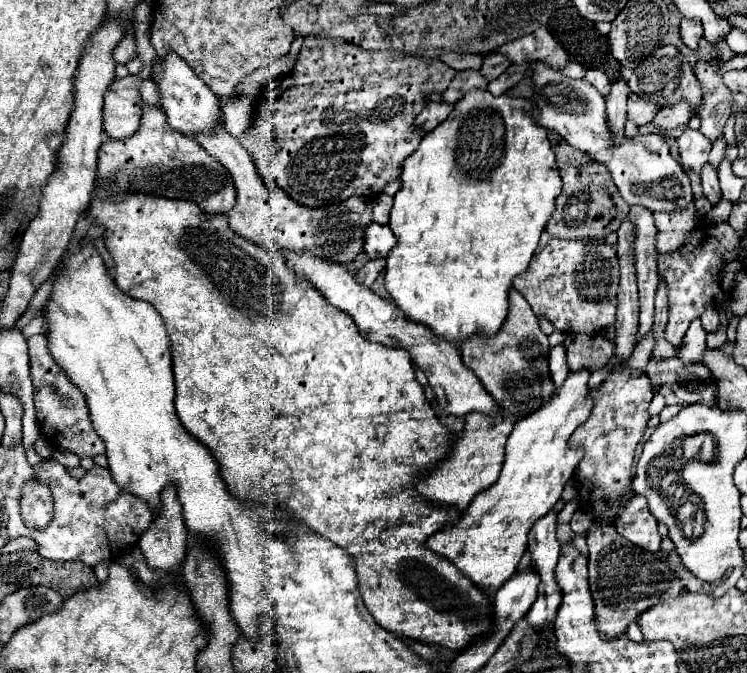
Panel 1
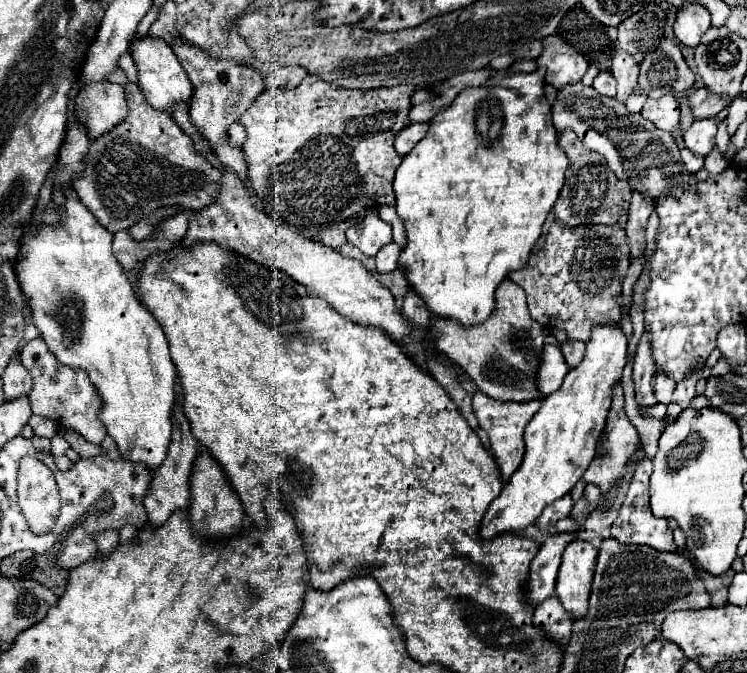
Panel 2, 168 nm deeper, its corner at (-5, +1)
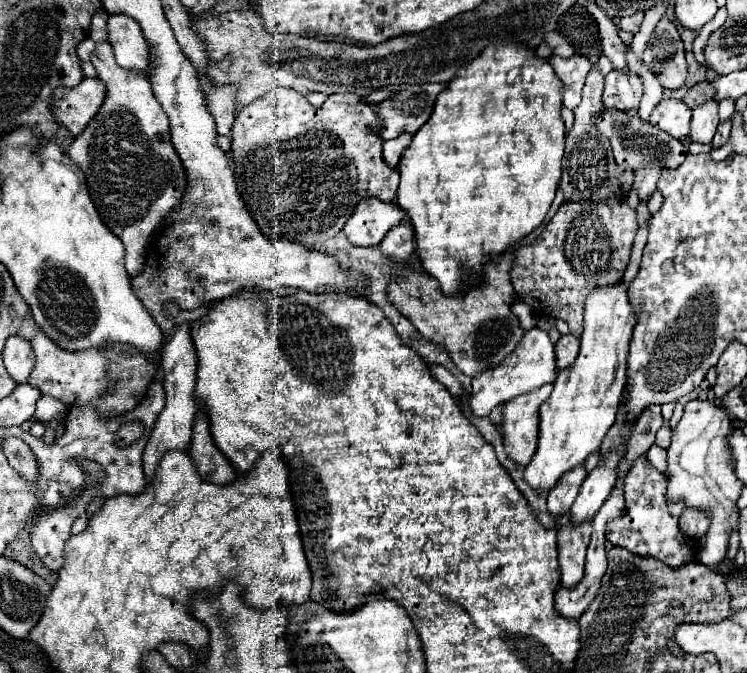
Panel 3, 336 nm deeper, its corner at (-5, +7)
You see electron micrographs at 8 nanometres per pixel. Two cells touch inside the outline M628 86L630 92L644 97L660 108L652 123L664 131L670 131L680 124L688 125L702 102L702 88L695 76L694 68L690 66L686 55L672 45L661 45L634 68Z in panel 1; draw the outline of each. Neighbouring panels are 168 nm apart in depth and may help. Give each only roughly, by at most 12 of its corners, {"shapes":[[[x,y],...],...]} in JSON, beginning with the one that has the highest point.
{"shapes":[[[661,45],[633,69],[630,92],[658,108],[686,101],[702,88],[686,55]],[[686,101],[660,108],[652,121],[670,131],[695,115]]]}

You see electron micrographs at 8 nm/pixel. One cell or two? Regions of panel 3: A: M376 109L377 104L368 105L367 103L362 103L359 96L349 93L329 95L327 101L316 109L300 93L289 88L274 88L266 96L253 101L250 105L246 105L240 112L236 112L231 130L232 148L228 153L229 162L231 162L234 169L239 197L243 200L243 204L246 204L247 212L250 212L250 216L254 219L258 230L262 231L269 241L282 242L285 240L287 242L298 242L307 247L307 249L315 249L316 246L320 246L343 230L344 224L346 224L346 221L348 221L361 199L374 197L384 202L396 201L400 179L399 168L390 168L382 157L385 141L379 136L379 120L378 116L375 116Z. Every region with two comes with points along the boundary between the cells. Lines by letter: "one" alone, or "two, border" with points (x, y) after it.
A: one

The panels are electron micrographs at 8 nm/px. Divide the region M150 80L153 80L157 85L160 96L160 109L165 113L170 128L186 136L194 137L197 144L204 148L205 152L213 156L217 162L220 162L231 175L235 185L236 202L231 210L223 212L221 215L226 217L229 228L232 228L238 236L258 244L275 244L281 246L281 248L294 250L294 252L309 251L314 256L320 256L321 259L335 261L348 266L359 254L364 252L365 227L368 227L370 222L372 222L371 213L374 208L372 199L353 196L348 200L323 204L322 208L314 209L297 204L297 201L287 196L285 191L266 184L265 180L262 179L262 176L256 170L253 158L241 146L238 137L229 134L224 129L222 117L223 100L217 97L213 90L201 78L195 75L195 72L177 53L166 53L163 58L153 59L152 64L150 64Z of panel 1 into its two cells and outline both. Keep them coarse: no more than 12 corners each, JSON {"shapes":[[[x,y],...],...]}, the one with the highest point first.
{"shapes":[[[177,53],[150,64],[160,109],[186,136],[212,135],[223,100]],[[220,124],[194,140],[231,175],[238,236],[350,266],[374,201],[306,208]]]}

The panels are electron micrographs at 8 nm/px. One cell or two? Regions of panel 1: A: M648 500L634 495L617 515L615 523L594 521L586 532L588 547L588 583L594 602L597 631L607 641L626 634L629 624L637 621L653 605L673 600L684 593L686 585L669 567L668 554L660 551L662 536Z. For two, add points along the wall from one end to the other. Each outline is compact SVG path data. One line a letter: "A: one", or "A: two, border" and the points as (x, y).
A: two, border (614, 523), (614, 528), (618, 533), (639, 547), (643, 547), (648, 551), (659, 551)

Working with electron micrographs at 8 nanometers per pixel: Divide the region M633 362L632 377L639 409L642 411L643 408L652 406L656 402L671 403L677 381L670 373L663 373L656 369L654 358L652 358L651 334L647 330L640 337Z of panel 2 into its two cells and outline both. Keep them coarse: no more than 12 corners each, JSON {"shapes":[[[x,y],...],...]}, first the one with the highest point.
{"shapes":[[[651,334],[640,337],[633,362],[635,399],[642,411],[657,402]],[[655,371],[652,390],[657,402],[669,404],[677,381]]]}

